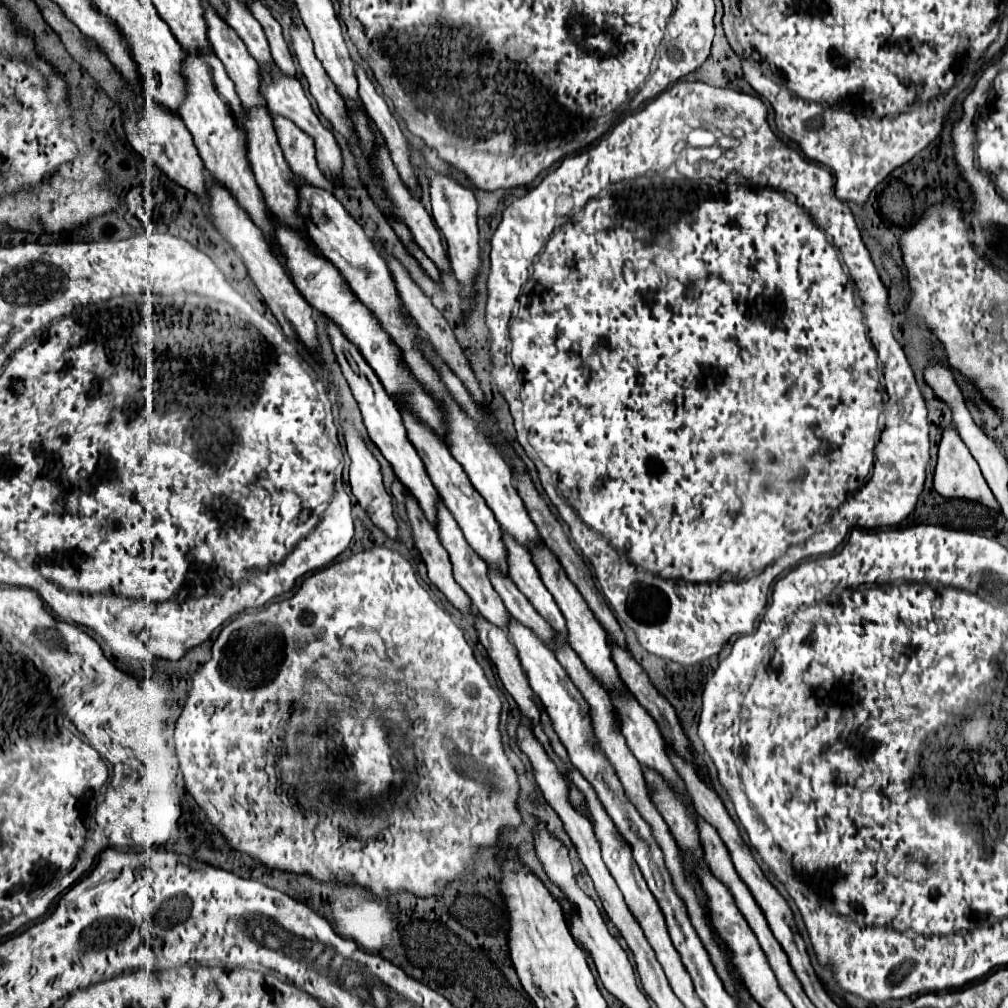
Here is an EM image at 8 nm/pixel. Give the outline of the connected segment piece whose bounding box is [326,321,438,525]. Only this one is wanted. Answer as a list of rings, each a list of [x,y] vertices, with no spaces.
[[[328,321],[326,325],[326,333],[328,333],[328,339],[330,339],[330,345],[334,349],[334,355],[336,355],[336,361],[342,369],[342,375],[346,377],[350,389],[352,389],[352,395],[354,399],[358,401],[358,407],[362,411],[362,417],[364,417],[364,425],[368,429],[368,435],[370,439],[376,443],[376,447],[382,451],[382,455],[388,459],[388,463],[392,465],[394,469],[394,475],[398,477],[398,481],[418,499],[422,511],[426,513],[426,519],[430,519],[430,523],[434,525],[434,505],[438,501],[438,491],[434,489],[430,477],[426,475],[424,471],[424,465],[422,465],[422,459],[418,457],[418,453],[414,453],[414,445],[410,445],[410,439],[406,437],[406,429],[402,425],[402,417],[400,417],[400,409],[396,409],[396,403],[390,401],[390,395],[386,393],[386,389],[382,389],[382,383],[378,381],[374,369],[370,369],[370,365],[366,363],[366,359],[362,357],[362,353],[358,353],[358,347],[352,345],[342,329],[338,329],[338,325],[334,325],[332,321]]]

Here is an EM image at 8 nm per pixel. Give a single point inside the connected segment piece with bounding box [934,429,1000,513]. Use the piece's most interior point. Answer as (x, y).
(957, 475)

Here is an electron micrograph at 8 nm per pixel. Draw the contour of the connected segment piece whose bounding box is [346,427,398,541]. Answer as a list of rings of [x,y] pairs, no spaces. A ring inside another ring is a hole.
[[[348,427],[346,431],[346,445],[348,445],[348,455],[352,459],[350,465],[350,487],[354,497],[358,499],[360,507],[366,511],[366,515],[370,517],[370,521],[382,531],[386,533],[390,539],[398,541],[398,523],[394,519],[394,507],[392,507],[392,495],[384,489],[382,485],[382,473],[380,473],[380,465],[378,461],[372,457],[372,453],[368,451],[366,443],[362,441],[362,437],[358,435],[356,429]]]

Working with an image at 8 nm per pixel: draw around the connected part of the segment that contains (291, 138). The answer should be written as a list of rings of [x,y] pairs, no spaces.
[[[274,115],[274,127],[280,141],[280,147],[284,151],[284,157],[290,165],[290,169],[302,177],[308,185],[314,185],[318,189],[326,189],[330,193],[336,193],[334,185],[326,181],[324,173],[316,165],[314,157],[314,141],[302,129],[298,129],[290,119],[282,115]]]

